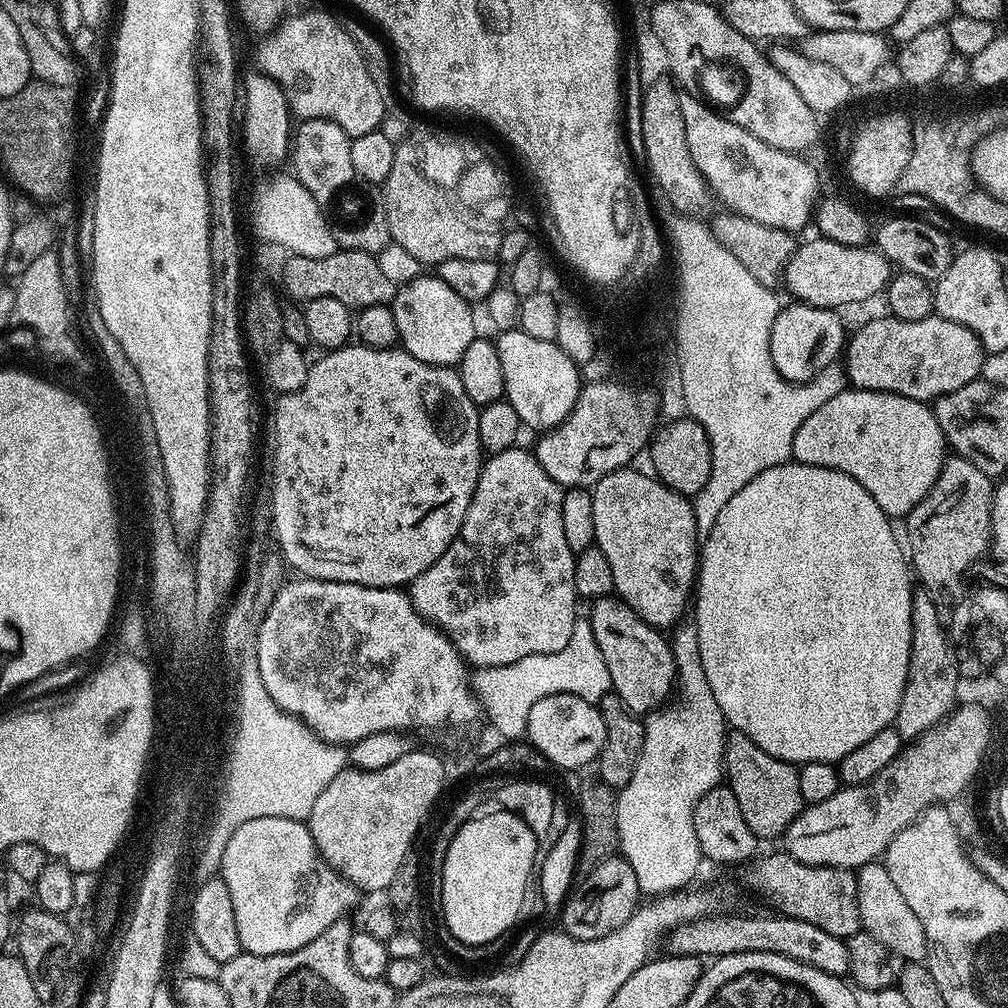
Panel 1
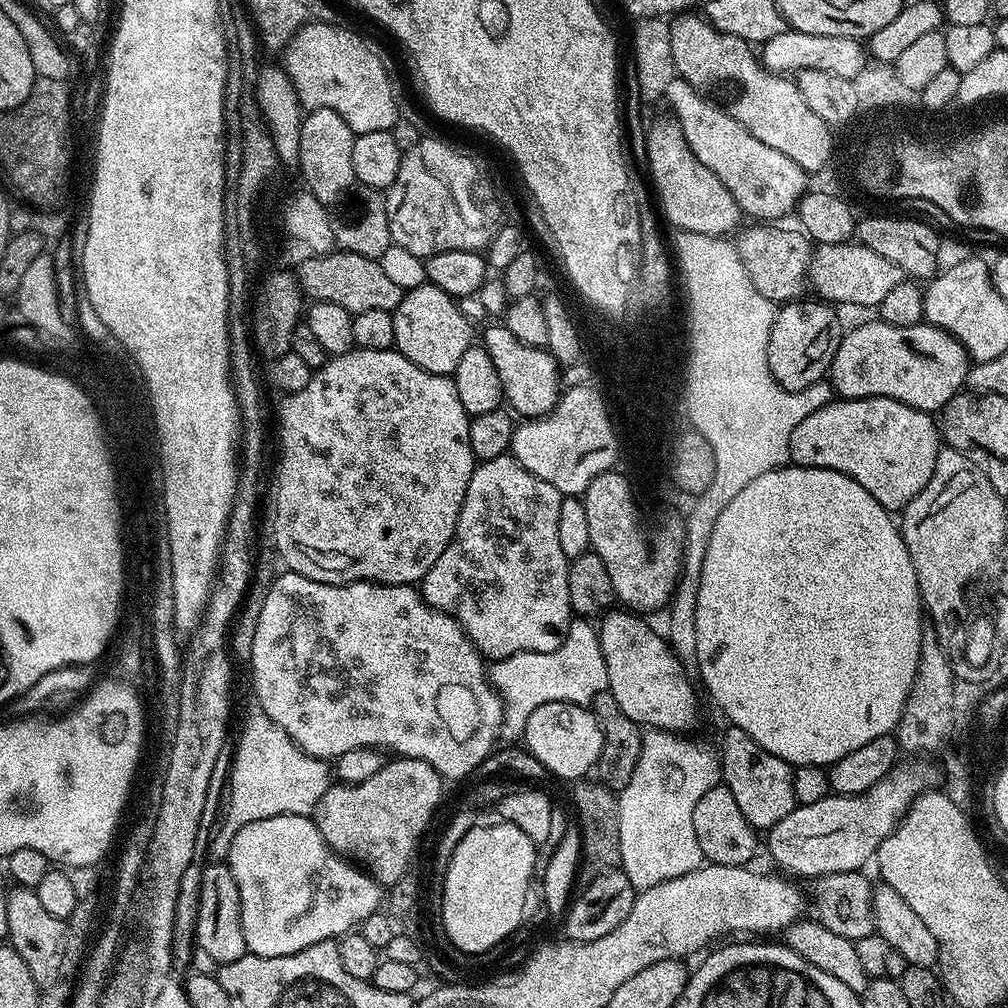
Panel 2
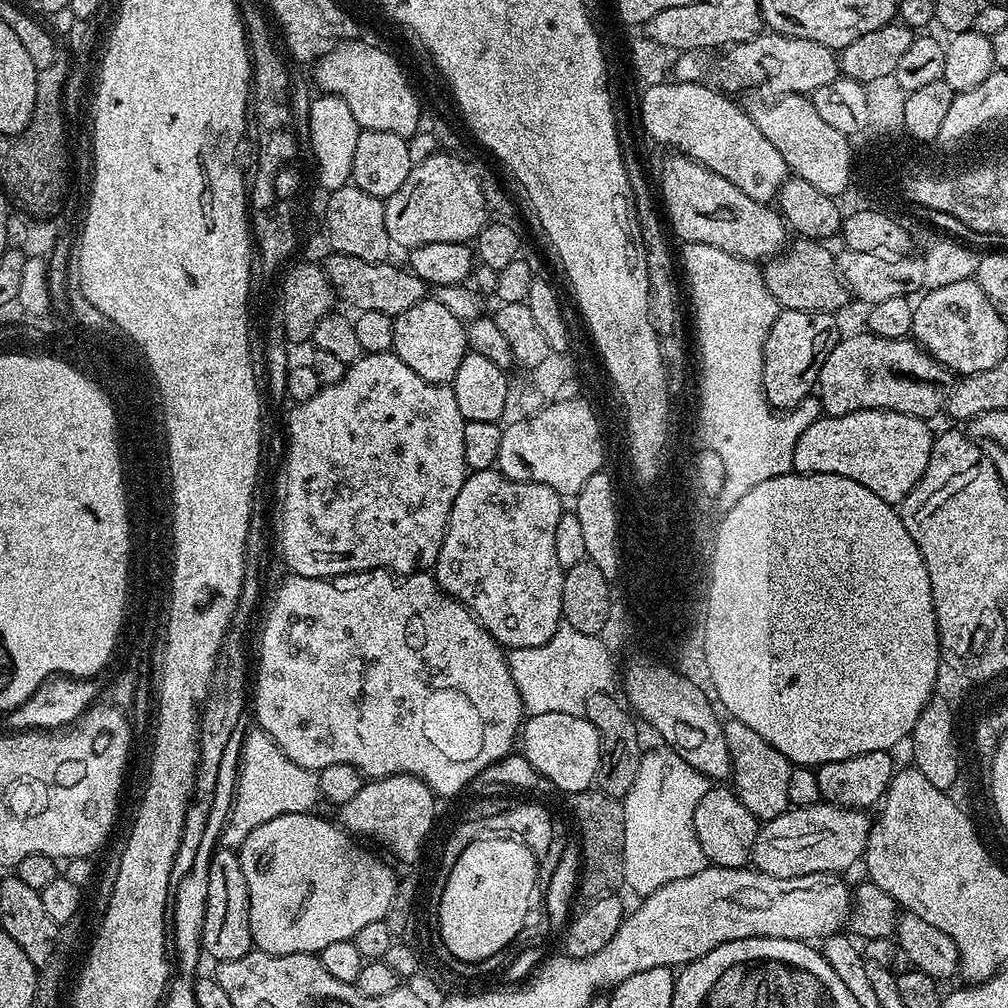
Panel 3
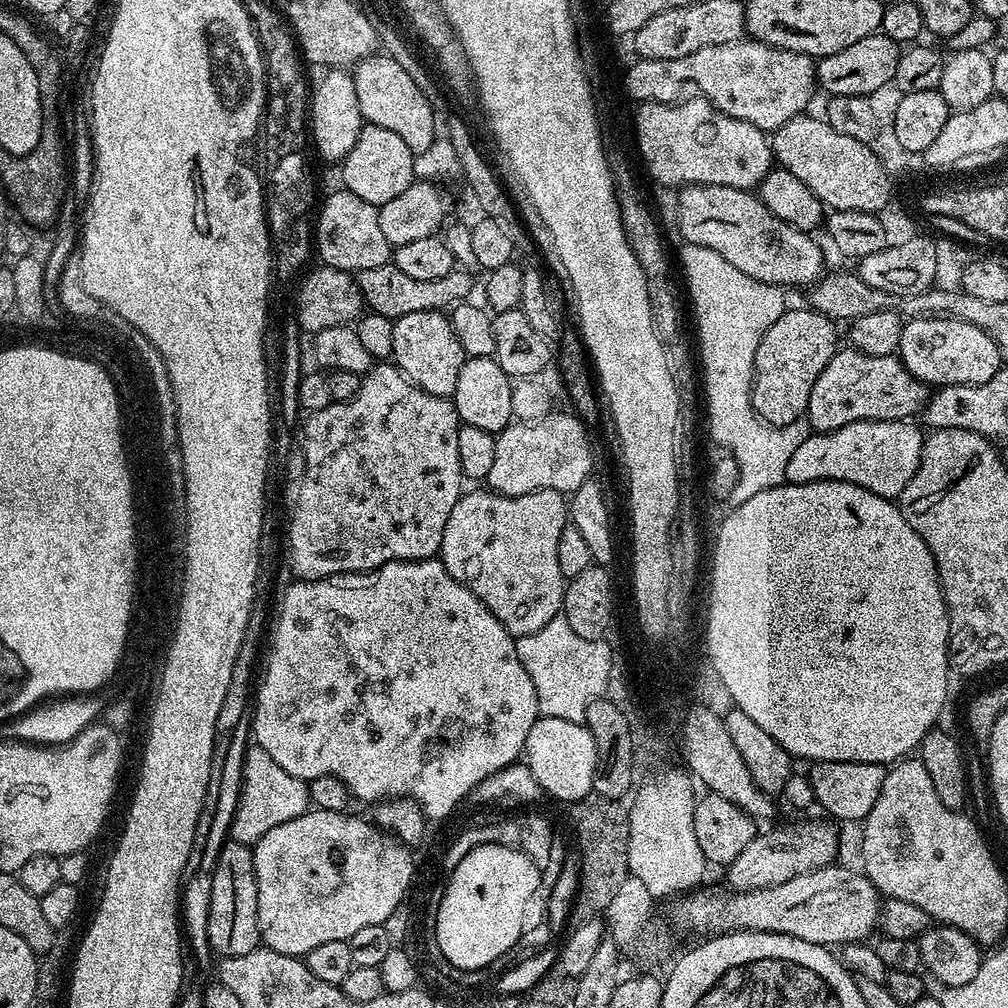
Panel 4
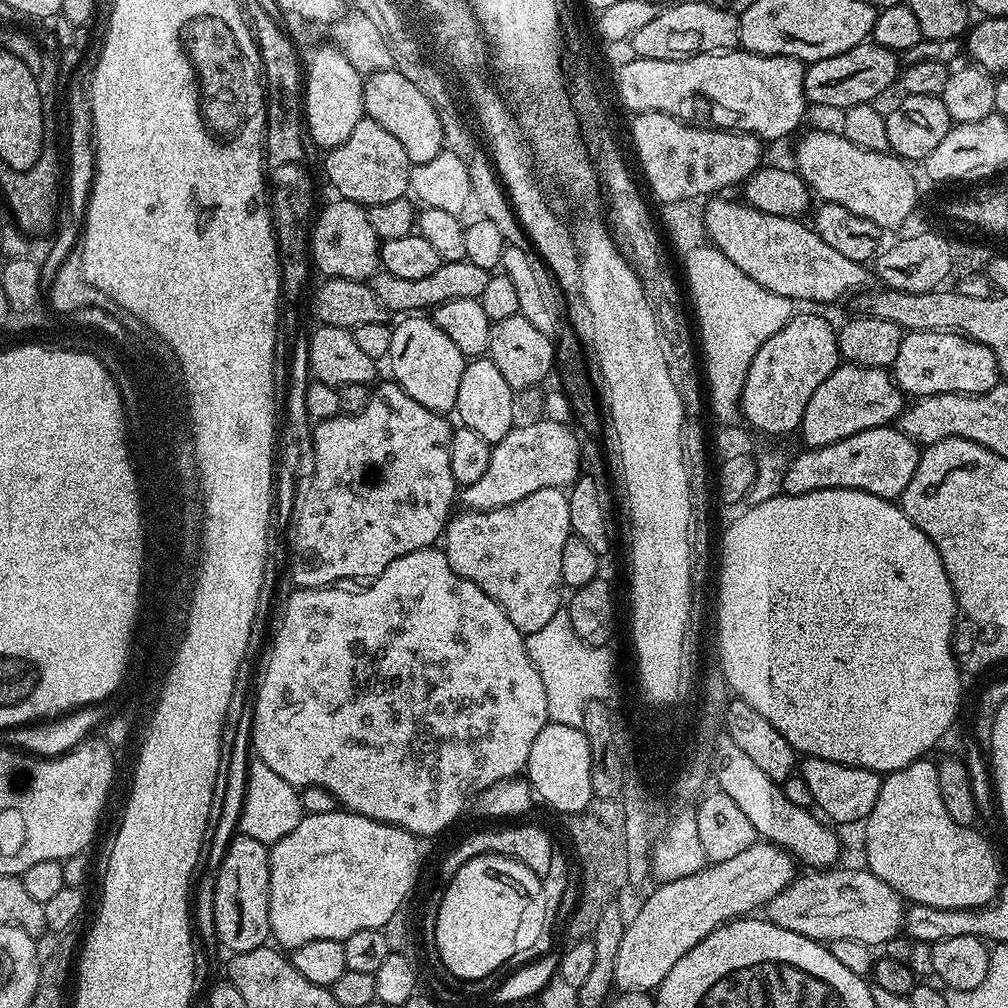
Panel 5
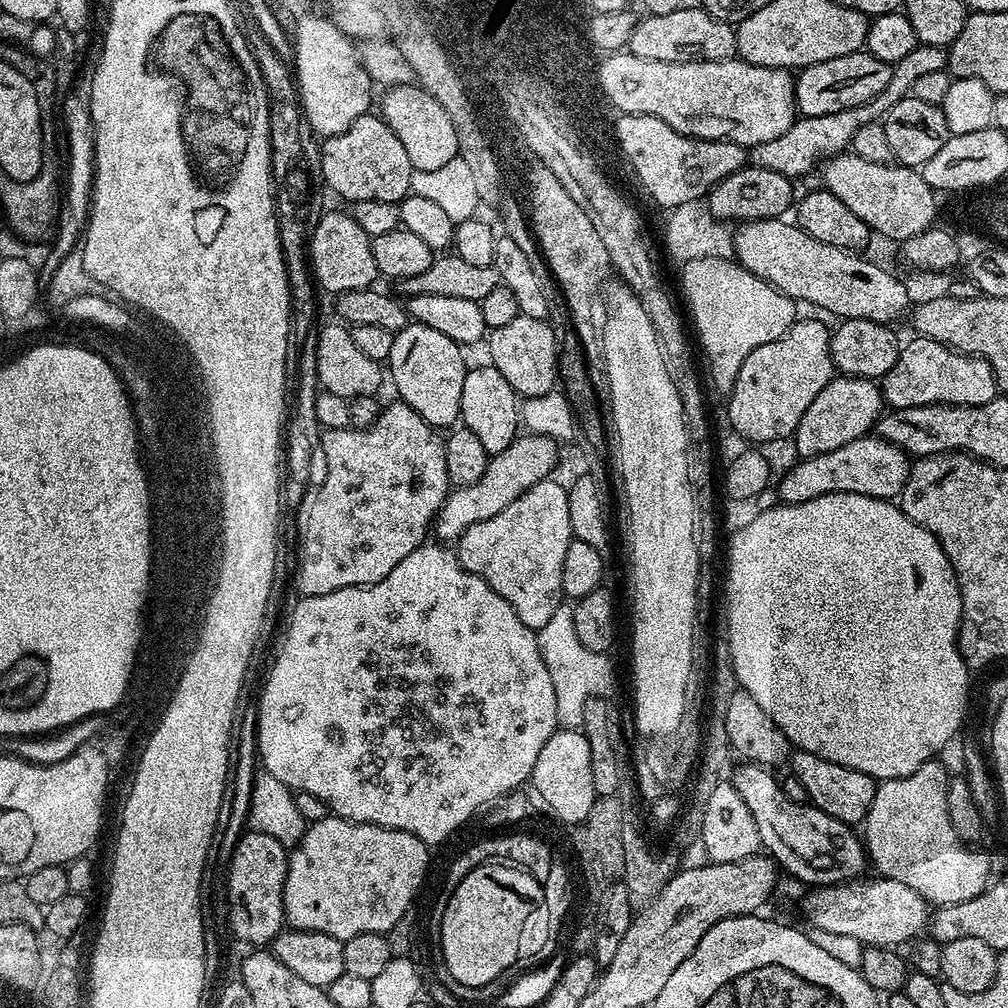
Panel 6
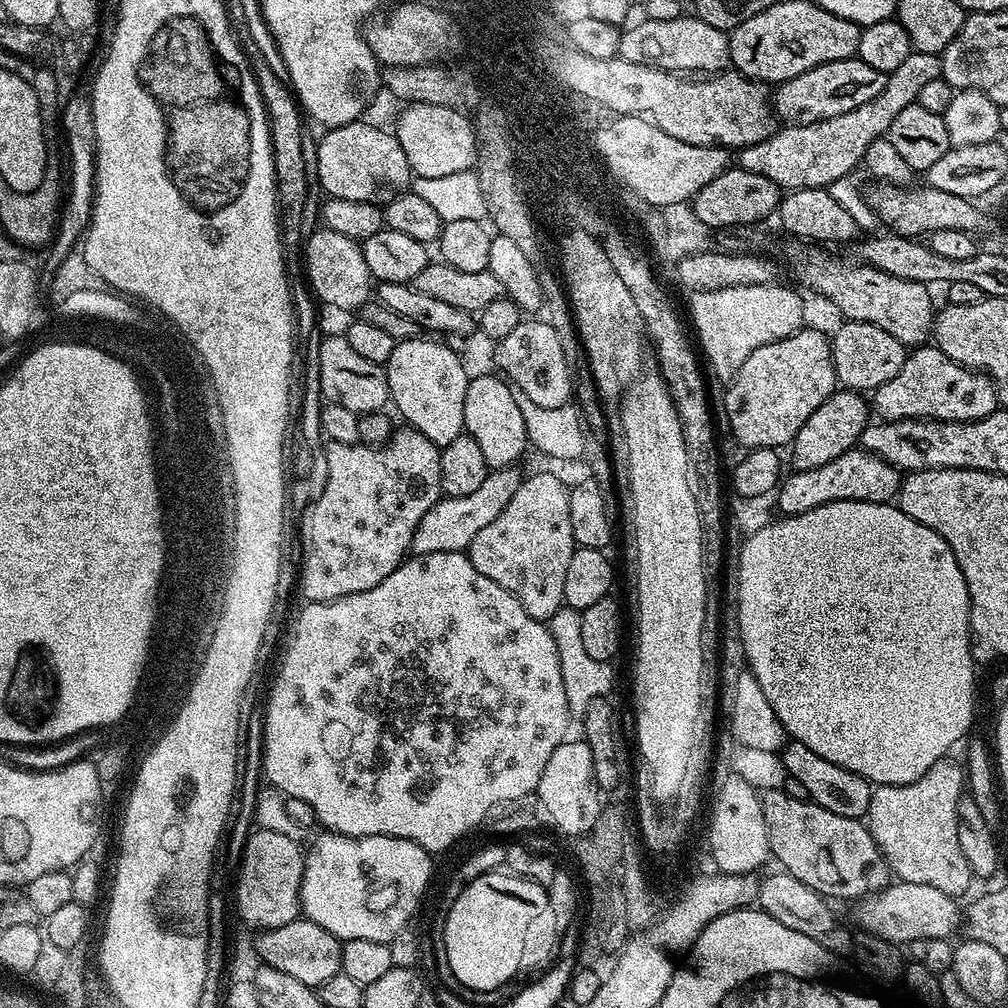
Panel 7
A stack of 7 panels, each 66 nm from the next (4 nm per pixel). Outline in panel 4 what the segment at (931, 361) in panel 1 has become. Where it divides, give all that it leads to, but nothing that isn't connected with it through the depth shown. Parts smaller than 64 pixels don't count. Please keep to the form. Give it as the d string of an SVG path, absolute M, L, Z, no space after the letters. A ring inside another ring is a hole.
M848 346L839 349L823 368L810 392L806 419L815 432L833 432L852 422L864 420L907 420L917 417L924 409L925 399L920 382L901 363L897 355L866 355L865 352Z

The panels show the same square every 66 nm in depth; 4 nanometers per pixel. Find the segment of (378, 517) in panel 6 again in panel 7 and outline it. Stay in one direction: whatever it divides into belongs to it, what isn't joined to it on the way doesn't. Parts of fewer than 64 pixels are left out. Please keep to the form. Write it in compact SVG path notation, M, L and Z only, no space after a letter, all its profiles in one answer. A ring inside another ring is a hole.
M397 427L388 442L379 446L363 442L359 444L329 443L325 451L325 462L328 477L324 480L324 489L321 492L319 489L315 493L314 499L301 514L298 523L299 554L302 557L299 563L298 592L300 590L301 594L305 596L303 598L305 601L314 604L337 600L343 596L358 594L362 590L370 590L374 586L378 586L378 582L382 582L382 578L386 578L409 555L414 530L418 530L418 522L422 522L426 510L430 510L430 506L434 506L442 496L440 490L440 449L417 428Z

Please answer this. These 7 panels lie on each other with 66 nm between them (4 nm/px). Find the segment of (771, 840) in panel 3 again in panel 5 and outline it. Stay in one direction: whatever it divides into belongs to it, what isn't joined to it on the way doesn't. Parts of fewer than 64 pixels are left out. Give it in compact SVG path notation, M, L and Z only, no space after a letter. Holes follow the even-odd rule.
M757 842L726 862L709 863L686 878L657 883L636 917L625 923L614 968L615 987L626 992L659 988L678 958L694 950L702 938L730 920L755 913L755 908L763 909L797 875L798 864L791 854L777 844Z

